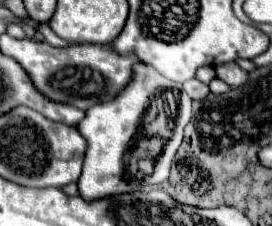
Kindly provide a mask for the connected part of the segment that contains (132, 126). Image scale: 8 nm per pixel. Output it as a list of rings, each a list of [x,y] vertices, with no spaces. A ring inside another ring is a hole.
[[[141,63],[135,69],[135,79],[109,103],[105,105],[93,105],[93,109],[87,109],[85,119],[77,125],[81,137],[87,141],[87,151],[85,151],[85,159],[83,159],[83,173],[77,181],[79,185],[79,195],[85,201],[97,201],[97,199],[107,199],[113,195],[121,195],[121,193],[129,193],[133,191],[131,183],[127,183],[123,179],[123,171],[125,171],[125,163],[123,163],[123,155],[131,143],[131,139],[135,137],[143,113],[147,111],[151,99],[155,93],[167,91],[167,89],[179,89],[181,91],[181,101],[179,101],[179,113],[175,115],[175,129],[173,129],[173,137],[163,145],[163,147],[173,147],[177,149],[183,141],[183,129],[189,123],[189,119],[193,117],[192,101],[189,95],[183,91],[183,87],[179,83],[173,83],[169,79],[165,79],[163,75],[159,75],[153,67]]]

